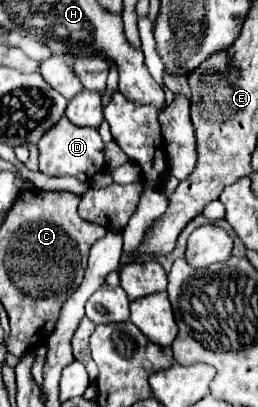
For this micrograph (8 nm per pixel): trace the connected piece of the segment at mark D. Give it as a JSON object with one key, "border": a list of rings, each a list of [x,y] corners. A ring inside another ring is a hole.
{"border":[[[62,117],[40,141],[38,141],[38,151],[40,151],[40,171],[50,177],[60,177],[60,175],[72,175],[78,181],[88,181],[92,179],[94,173],[104,169],[104,143],[98,135],[98,129],[92,127],[78,127],[70,123],[66,117]]]}

